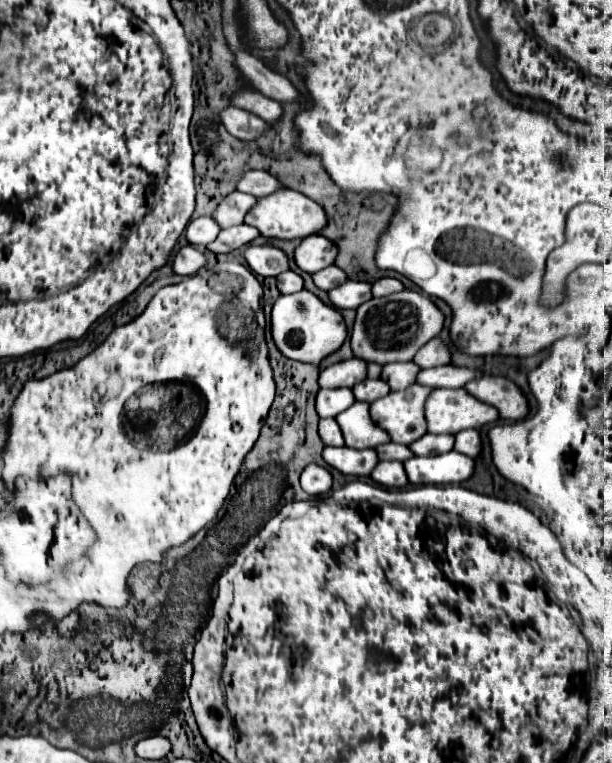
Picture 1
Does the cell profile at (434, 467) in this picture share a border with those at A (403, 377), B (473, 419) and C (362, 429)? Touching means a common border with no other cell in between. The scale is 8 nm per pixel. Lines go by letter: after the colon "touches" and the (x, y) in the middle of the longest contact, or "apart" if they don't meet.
A: apart
B: apart
C: apart

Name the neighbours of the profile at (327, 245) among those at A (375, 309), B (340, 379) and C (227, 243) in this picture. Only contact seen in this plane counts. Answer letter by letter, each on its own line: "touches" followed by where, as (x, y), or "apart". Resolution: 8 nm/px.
A: apart
B: apart
C: apart

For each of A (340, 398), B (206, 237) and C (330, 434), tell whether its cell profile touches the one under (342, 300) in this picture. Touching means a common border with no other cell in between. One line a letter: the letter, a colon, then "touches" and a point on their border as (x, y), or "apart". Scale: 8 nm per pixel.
A: apart
B: apart
C: apart

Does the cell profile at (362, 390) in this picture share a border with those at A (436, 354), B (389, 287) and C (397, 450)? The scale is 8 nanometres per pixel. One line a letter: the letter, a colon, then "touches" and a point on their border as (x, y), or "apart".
A: apart
B: apart
C: apart

